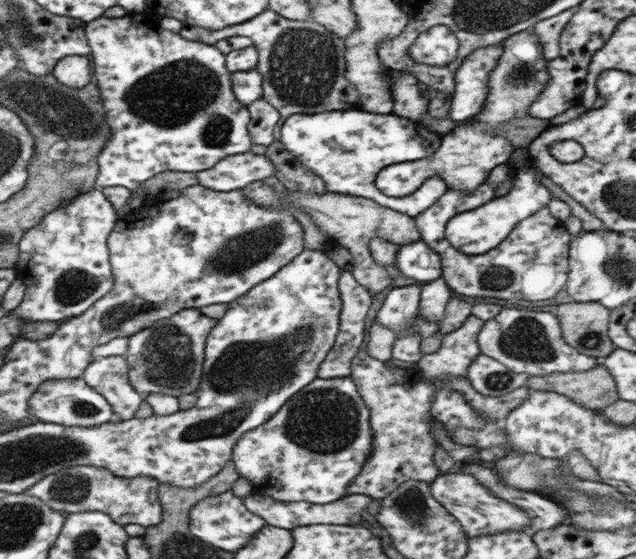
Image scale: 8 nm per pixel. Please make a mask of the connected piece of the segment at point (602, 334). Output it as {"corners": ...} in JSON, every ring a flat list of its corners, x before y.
{"corners":[[563,303,553,314,565,343,579,353,604,358,615,348,607,336,609,310,600,303]]}

